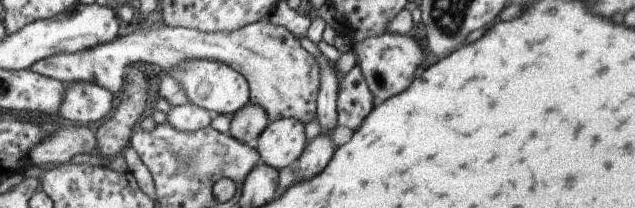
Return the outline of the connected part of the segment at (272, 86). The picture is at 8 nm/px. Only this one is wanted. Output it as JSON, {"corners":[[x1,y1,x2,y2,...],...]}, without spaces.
{"corners":[[266,19,247,23,235,31,204,33,199,29,171,27,163,22,155,29,145,27,124,32,111,43,103,43,95,49,81,53,59,53,33,63,34,73,64,83,97,83,111,92,124,86,129,63,137,61,156,64,163,70,172,70,189,59,209,59,233,67,249,81,249,105,262,107,267,121,293,118,304,125,316,118,316,95,319,88,319,67,313,57,301,48,295,37,279,25,271,25]]}

